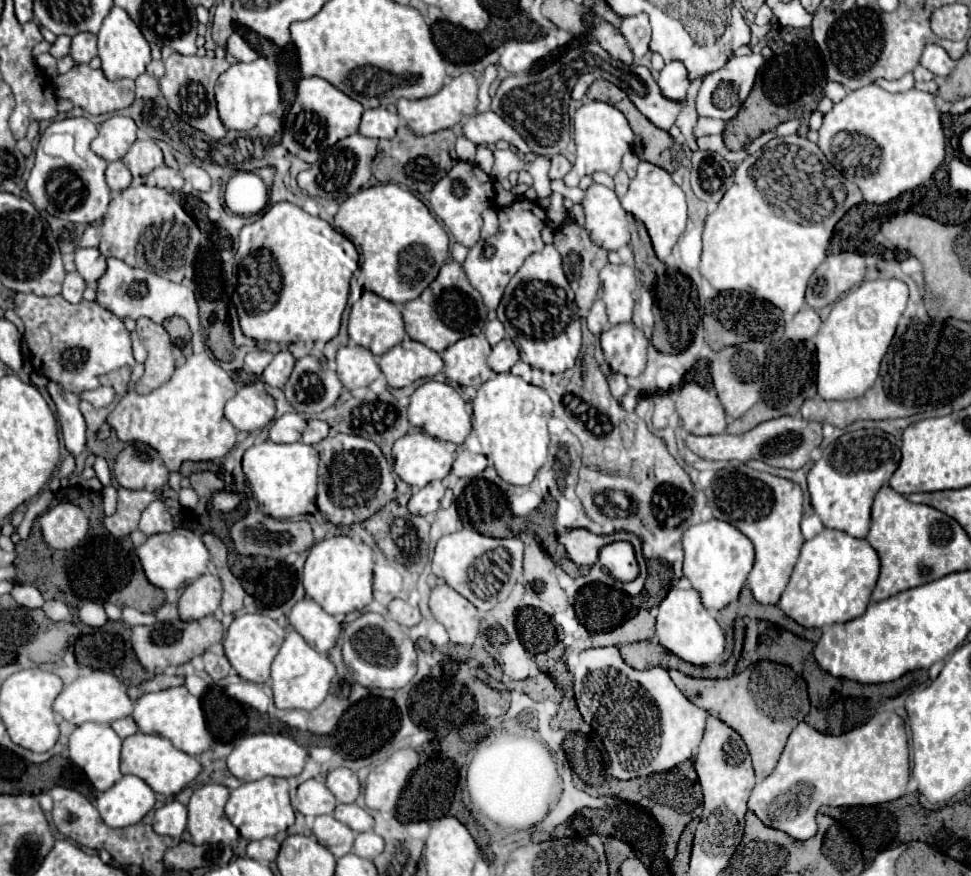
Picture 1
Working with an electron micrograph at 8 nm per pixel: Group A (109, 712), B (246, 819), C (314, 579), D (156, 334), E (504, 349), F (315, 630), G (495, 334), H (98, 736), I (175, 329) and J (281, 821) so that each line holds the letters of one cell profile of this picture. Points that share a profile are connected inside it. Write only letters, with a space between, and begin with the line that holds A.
A
B J
C
D
E
F
G
H
I

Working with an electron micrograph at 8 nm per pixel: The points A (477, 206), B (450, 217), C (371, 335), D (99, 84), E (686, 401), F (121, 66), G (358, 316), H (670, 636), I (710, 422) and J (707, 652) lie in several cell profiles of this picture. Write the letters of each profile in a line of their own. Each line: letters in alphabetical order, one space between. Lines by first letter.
A B
C G
D
E I
F
H J

